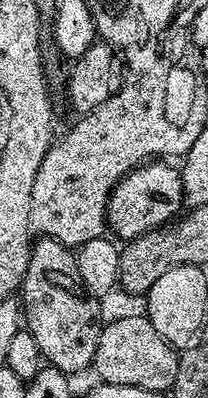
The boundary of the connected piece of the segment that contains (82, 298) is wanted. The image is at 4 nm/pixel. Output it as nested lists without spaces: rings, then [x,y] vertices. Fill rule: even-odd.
[[[37,237],[22,283],[23,294],[22,318],[26,329],[38,340],[41,359],[69,376],[82,373],[87,366],[89,369],[98,352],[102,302],[86,292],[82,276],[78,276],[75,253],[58,240]]]

